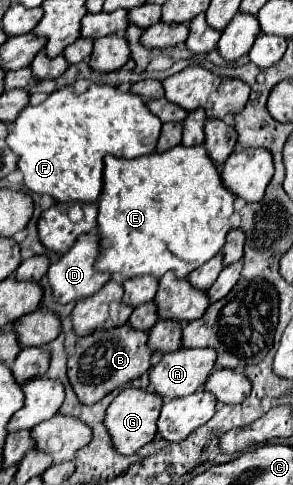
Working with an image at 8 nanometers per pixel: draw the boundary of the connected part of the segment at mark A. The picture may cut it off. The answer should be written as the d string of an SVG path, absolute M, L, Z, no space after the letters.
M211 347L179 349L165 353L163 359L149 369L151 385L163 399L185 397L201 389L215 365L217 353Z

